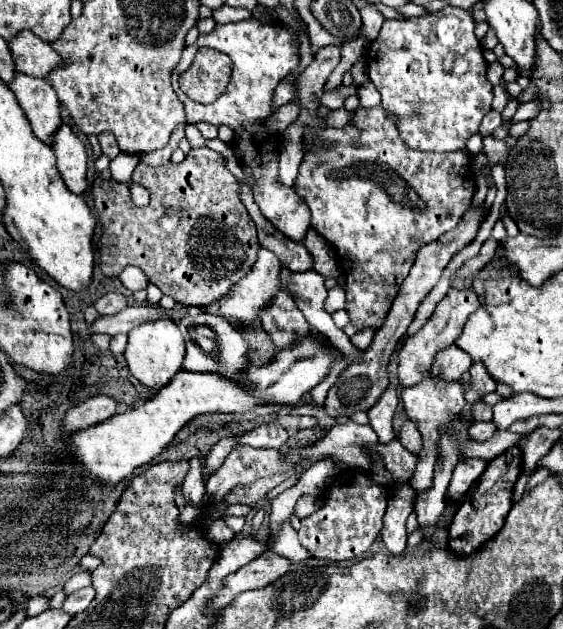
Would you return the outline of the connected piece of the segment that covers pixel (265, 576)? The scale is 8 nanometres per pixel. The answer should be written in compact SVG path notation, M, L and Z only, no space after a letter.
M268 551L266 555L260 555L240 571L228 575L224 579L224 587L220 589L218 597L212 603L212 609L226 607L238 593L250 591L250 589L262 589L270 585L274 579L282 577L289 568L290 560L284 556L276 555Z

